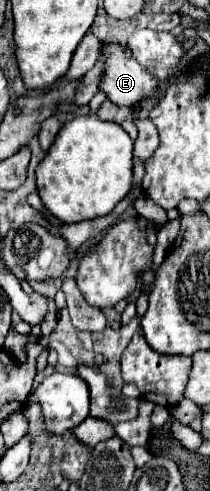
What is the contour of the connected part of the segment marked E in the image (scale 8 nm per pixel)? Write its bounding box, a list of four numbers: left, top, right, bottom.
[101,41,159,107]

